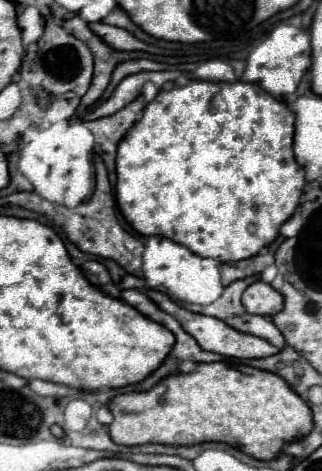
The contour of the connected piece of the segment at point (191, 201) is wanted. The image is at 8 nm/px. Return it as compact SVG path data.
M190 81L182 87L162 89L154 101L150 101L142 113L142 119L124 135L117 147L116 157L116 202L126 221L142 235L160 235L168 237L200 257L210 257L220 263L236 263L240 259L250 259L260 253L262 247L268 247L276 237L280 225L292 217L300 203L304 189L304 169L296 163L292 153L292 135L294 135L294 113L282 99L268 95L258 83L234 81L234 83L216 83L216 81Z

